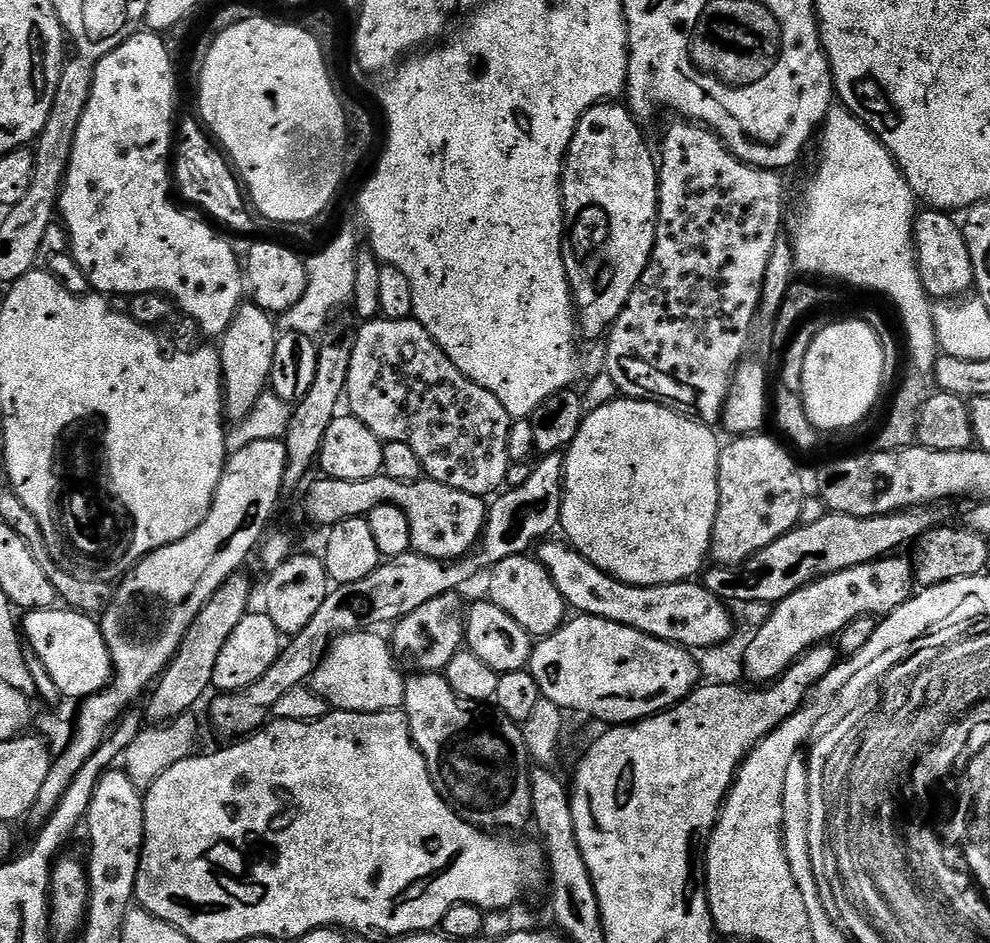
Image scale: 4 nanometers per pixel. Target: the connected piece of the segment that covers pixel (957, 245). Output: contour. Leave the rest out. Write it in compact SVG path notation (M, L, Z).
M924 210L917 215L914 225L916 245L916 265L920 267L920 277L925 290L933 301L951 300L965 295L973 287L974 270L970 262L970 250L966 246L964 229L956 224L951 215L939 210Z

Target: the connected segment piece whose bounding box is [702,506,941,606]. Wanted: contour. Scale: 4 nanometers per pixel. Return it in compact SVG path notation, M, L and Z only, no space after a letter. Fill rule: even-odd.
M936 506L907 508L905 512L892 512L888 516L851 516L829 511L824 514L828 516L820 516L809 524L801 523L782 538L770 542L766 550L758 550L758 554L737 568L709 567L703 573L702 585L723 602L737 600L740 604L775 606L779 600L794 594L794 590L823 576L899 553L903 544L919 541L923 532L941 523L940 510Z

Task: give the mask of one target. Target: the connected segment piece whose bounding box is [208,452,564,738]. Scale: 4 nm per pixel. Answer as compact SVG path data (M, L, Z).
M554 452L545 455L540 461L542 461L540 465L535 465L531 469L529 478L522 486L501 491L491 501L493 504L490 504L488 508L488 523L484 525L480 542L467 556L461 556L458 560L431 560L429 556L424 556L415 550L409 550L400 556L385 559L376 567L374 574L366 574L366 578L362 578L362 582L350 582L333 587L325 602L319 607L318 612L310 618L309 624L299 632L299 635L293 635L287 641L289 644L281 650L280 657L273 664L271 661L263 669L262 674L251 681L252 685L249 688L244 688L241 692L234 693L233 696L220 696L209 706L209 722L222 735L232 736L228 738L243 738L252 735L253 732L263 728L269 717L273 715L278 698L282 698L282 694L295 693L296 687L303 680L305 683L311 677L323 659L328 645L332 643L335 637L342 636L346 632L358 632L361 629L372 630L377 627L375 624L389 623L388 625L391 625L393 622L401 620L406 614L414 614L414 610L418 610L418 606L426 606L426 602L430 602L430 598L438 598L447 592L463 589L463 584L467 580L474 579L479 572L481 574L487 573L492 565L502 562L506 558L531 553L537 545L549 539L555 533L552 531L557 531L560 528L560 511L564 497L564 456L560 452Z

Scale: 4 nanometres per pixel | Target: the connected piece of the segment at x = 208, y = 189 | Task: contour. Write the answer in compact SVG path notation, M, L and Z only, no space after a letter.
M195 115L182 116L178 120L178 143L174 148L174 171L182 182L181 197L189 205L197 204L202 211L209 212L218 223L252 236L248 238L268 234L274 228L273 221L267 220L261 212L256 211L256 204L252 201L232 157L209 135L205 125Z

